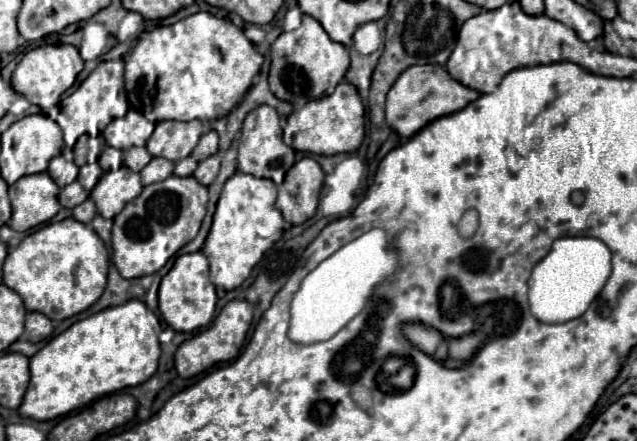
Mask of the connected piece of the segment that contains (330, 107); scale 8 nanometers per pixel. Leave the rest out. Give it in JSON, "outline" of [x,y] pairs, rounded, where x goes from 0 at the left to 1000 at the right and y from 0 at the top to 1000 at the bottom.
{"outline":[[[535,186],[520,218],[488,227],[473,249],[460,254],[449,268],[444,290],[447,327],[473,345],[488,349],[535,349],[535,345],[557,345],[573,313],[573,245],[567,218],[554,190]]]}

